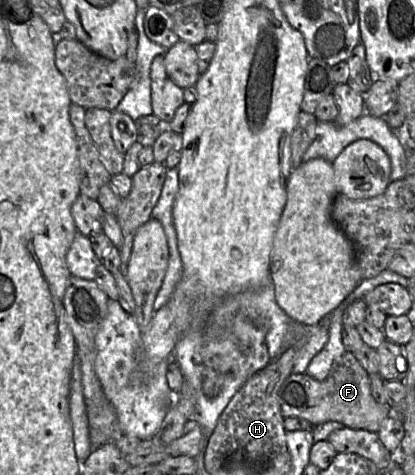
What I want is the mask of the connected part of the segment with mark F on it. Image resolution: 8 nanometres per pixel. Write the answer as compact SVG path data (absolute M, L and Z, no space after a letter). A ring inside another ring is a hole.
M345 352L334 361L323 381L306 373L291 373L278 390L278 400L284 418L302 418L313 426L334 421L352 429L377 433L382 421L392 414L389 406L381 405L374 399L369 374L351 352Z

